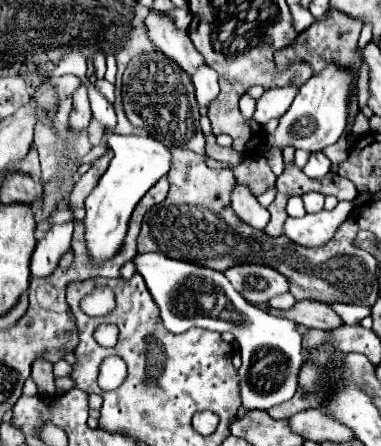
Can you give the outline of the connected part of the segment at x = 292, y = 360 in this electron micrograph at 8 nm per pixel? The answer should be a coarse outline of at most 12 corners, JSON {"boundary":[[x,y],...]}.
{"boundary":[[138,254],[164,326],[234,334],[244,410],[294,396],[292,320],[246,302],[222,272]]}

